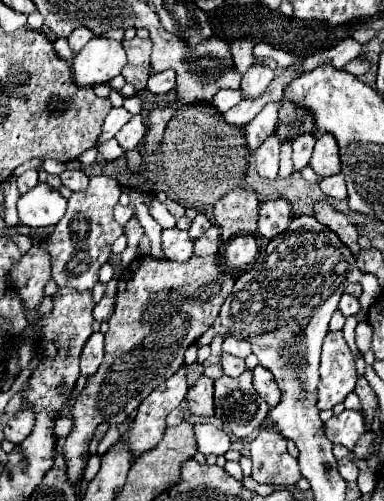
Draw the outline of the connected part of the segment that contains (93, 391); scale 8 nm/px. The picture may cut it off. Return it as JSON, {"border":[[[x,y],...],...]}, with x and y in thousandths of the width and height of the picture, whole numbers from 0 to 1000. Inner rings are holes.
{"border":[[[549,453],[529,465],[503,493],[503,509],[487,525],[456,525],[440,517],[409,517],[393,509],[362,509],[336,525],[305,565],[305,609],[299,625],[284,637],[284,661],[273,669],[273,721],[247,745],[221,760],[221,772],[190,800],[190,832],[195,856],[164,880],[164,912],[174,920],[174,960],[185,968],[211,964],[227,920],[232,920],[232,884],[242,876],[242,860],[258,844],[320,844],[352,828],[362,804],[424,760],[461,745],[477,729],[477,705],[503,681],[529,669],[555,641],[565,637],[581,601],[596,593],[617,553],[586,537],[576,525],[576,493],[581,481],[570,473],[570,453]]]}

